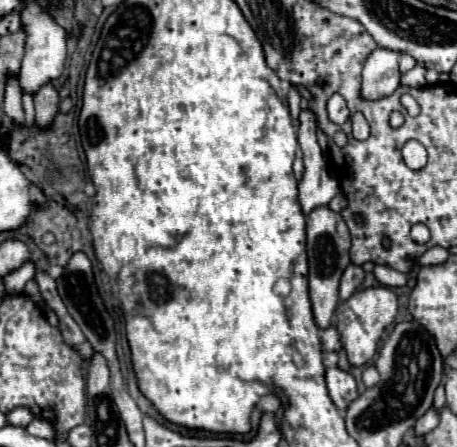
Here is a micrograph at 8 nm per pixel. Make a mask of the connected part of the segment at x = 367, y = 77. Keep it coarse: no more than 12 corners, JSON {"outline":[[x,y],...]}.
{"outline":[[378,46],[362,68],[362,96],[400,86],[400,54]]}

